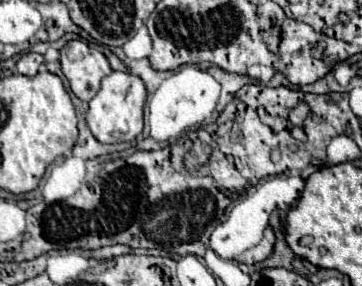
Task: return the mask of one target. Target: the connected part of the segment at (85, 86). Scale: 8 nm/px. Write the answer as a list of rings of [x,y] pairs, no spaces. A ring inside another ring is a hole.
[[[71,40],[61,48],[61,70],[73,94],[83,102],[89,102],[97,94],[101,78],[111,74],[107,58],[83,40]]]

